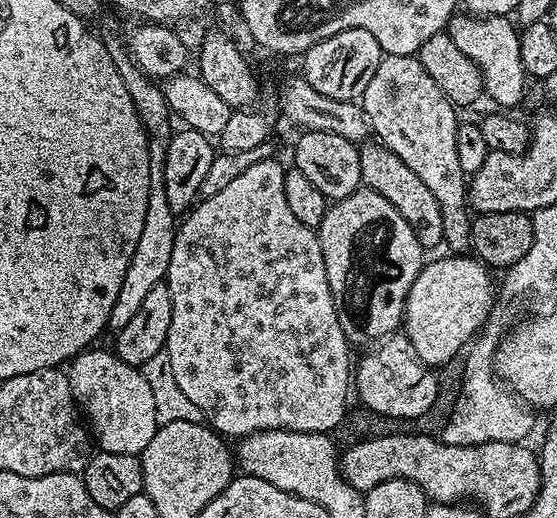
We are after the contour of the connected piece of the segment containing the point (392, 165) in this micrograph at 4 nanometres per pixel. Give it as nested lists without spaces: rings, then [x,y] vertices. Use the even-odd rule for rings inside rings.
[[[378,140],[367,141],[360,149],[360,170],[362,186],[384,196],[384,200],[388,200],[388,204],[392,204],[392,208],[396,208],[396,212],[400,212],[400,216],[412,224],[423,248],[443,245],[444,216],[441,215],[440,204],[428,190],[428,185],[416,176],[412,168],[404,164],[396,152]]]

